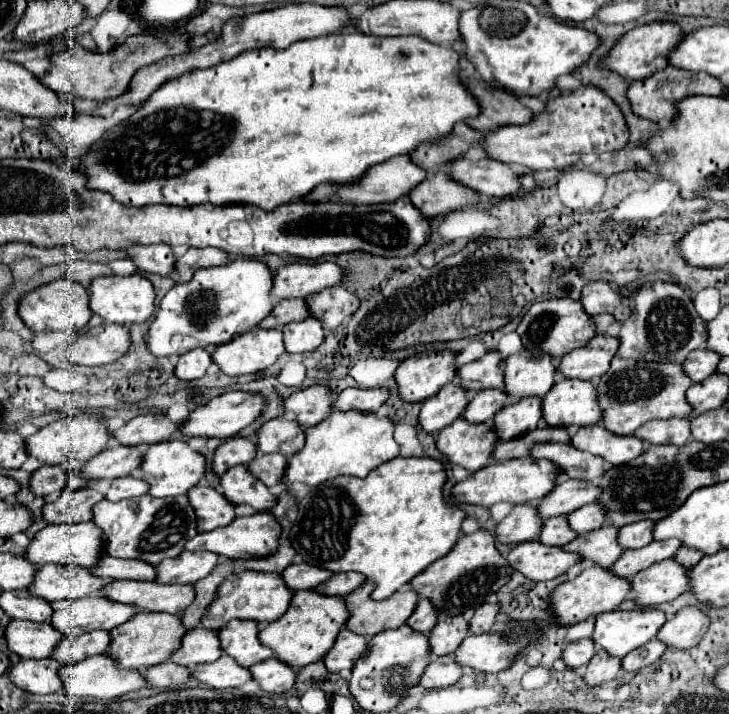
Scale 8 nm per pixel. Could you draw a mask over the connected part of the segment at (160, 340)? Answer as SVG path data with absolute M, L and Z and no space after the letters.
M237 258L229 262L227 266L217 268L203 268L197 270L195 276L189 282L175 284L165 298L161 300L155 320L147 334L147 346L155 356L181 356L195 348L209 348L219 346L225 342L231 342L235 336L253 330L263 318L267 318L275 306L273 298L269 296L273 288L273 276L275 272L261 260L255 258Z

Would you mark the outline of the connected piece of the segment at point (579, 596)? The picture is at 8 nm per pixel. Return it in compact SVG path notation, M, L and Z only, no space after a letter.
M589 566L575 580L563 582L551 592L549 610L559 626L573 626L601 612L615 610L627 598L627 594L629 594L629 582L625 578L619 578L601 566Z

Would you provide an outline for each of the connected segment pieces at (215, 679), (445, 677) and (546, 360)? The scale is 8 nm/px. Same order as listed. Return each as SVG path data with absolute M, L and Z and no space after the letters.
M221 656L211 664L197 664L191 668L191 678L195 678L201 686L225 690L237 688L249 680L249 670L237 666L233 658Z
M453 654L433 656L419 680L419 686L427 688L427 690L447 688L447 686L455 684L461 678L461 674L463 674L463 670L457 666L457 662L453 662Z
M519 352L503 360L503 390L513 398L543 398L555 384L555 364L549 354Z

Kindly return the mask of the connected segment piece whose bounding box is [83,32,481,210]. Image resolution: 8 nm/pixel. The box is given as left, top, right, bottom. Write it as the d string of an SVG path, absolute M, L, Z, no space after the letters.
M345 32L345 34L337 34L337 36L333 34L333 36L329 36L329 38L315 38L313 42L293 42L293 44L291 44L289 48L285 48L285 50L251 50L249 54L239 54L237 58L233 58L233 60L229 60L229 62L221 62L221 64L211 66L211 68L205 68L205 70L193 70L193 72L183 74L181 78L175 78L173 82L167 82L165 86L161 86L161 88L151 96L151 100L149 100L141 110L137 110L137 118L153 118L153 114L157 114L157 110L177 110L177 106L185 106L185 110L213 110L213 114L225 114L225 118L229 118L229 122L233 122L233 142L229 142L229 146L225 146L225 150L221 150L221 154L209 154L209 158L205 158L205 166L201 166L201 174L193 174L193 178L185 178L185 182L137 182L137 178L125 178L125 174L117 174L117 170L109 170L109 166L105 166L105 162L97 162L97 158L93 158L93 150L91 150L91 154L87 154L87 158L83 160L85 176L87 176L87 186L89 186L89 188L95 188L95 190L109 192L109 194L113 194L115 200L119 200L119 202L123 202L123 204L131 204L131 206L145 206L145 204L195 206L195 204L211 202L211 204L217 204L217 206L221 206L221 204L253 204L253 206L259 206L259 208L263 208L263 210L273 210L273 208L277 208L277 206L281 206L281 204L287 204L287 202L299 202L303 196L307 196L307 194L309 194L315 186L319 186L319 184L325 184L325 182L329 182L329 184L351 184L351 182L357 182L371 166L381 164L381 162L385 162L385 160L389 160L389 158L393 158L393 156L413 154L423 142L437 142L437 140L449 136L449 134L453 132L453 126L455 126L457 122L465 122L465 120L475 118L475 116L481 114L481 106L479 106L477 98L465 88L463 80L459 78L459 54L457 54L453 48L449 48L449 46L439 46L439 44L431 44L431 42L427 42L425 38L419 38L419 36L385 36L385 38L383 38L383 36L367 36L367 34L363 34L363 32Z

